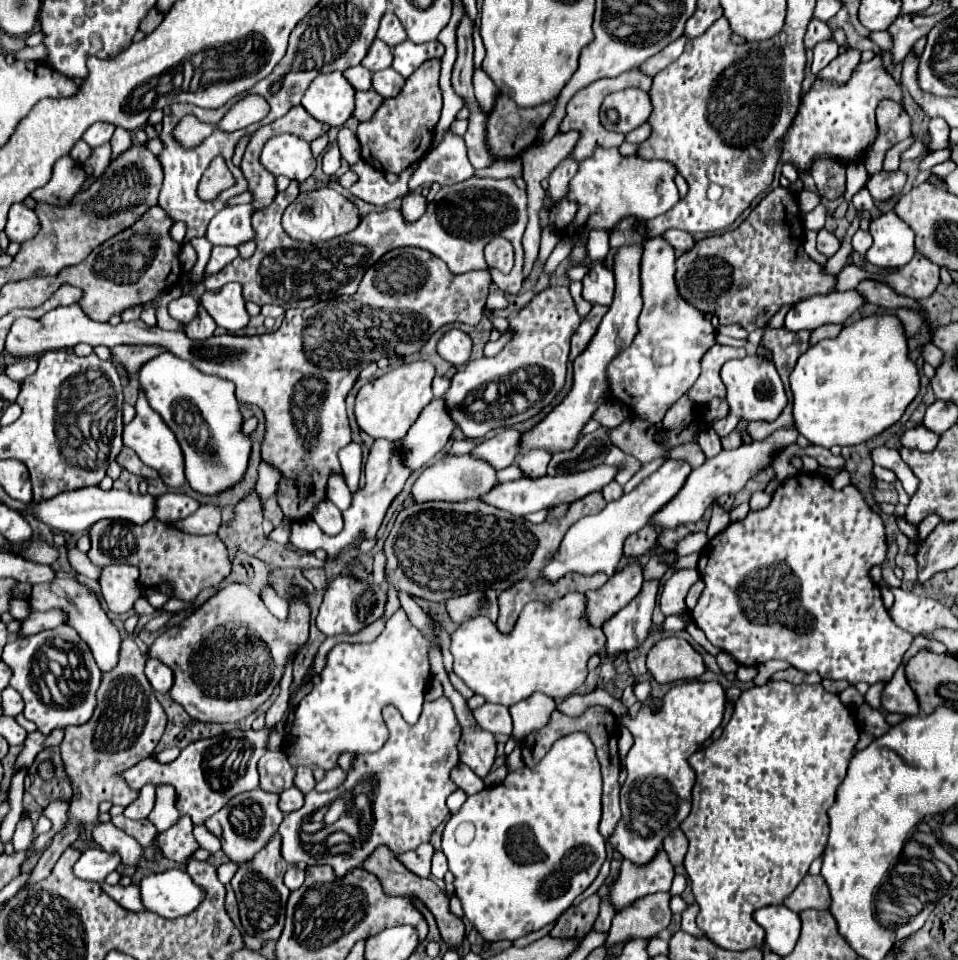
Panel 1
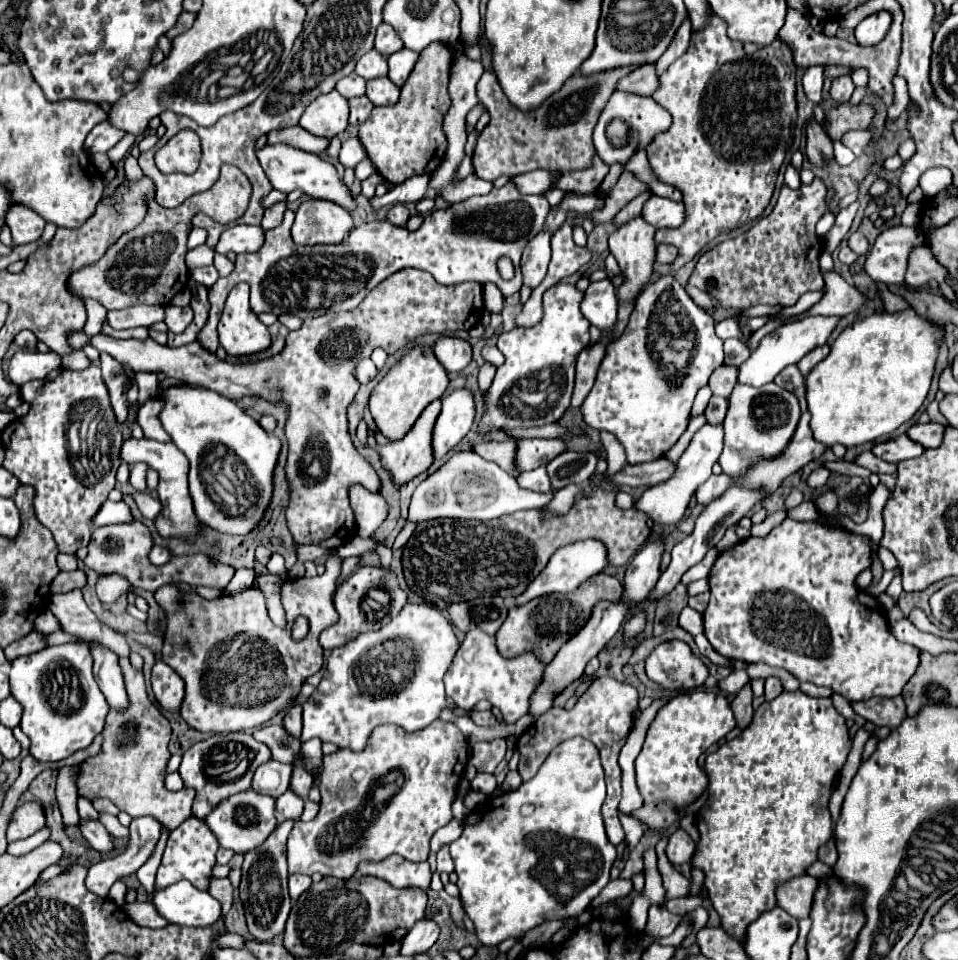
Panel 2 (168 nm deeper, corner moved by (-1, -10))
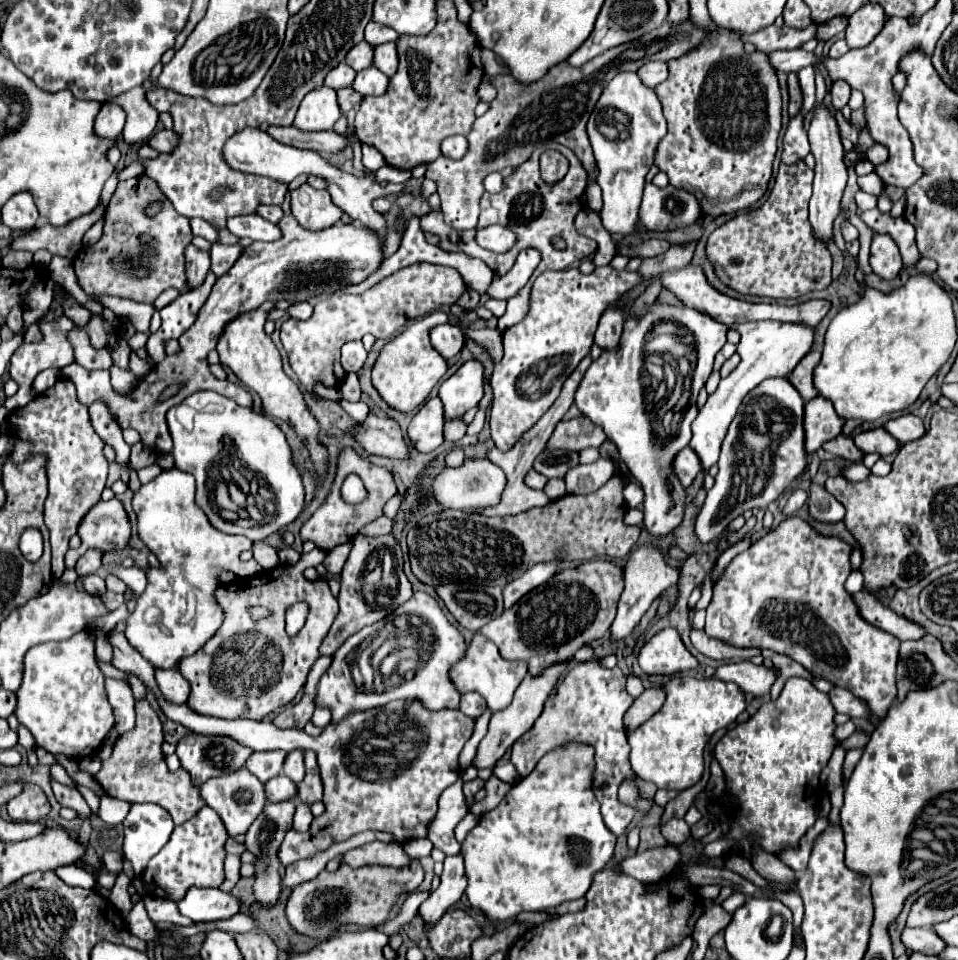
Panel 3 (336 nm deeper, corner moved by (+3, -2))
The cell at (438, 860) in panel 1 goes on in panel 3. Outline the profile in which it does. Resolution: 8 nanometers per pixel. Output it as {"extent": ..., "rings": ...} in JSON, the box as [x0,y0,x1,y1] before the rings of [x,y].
{"extent":[429,778,469,856],"rings":[[[457,778],[455,784],[451,784],[439,798],[439,810],[435,816],[435,822],[431,822],[429,840],[435,848],[443,850],[445,856],[459,854],[461,844],[455,840],[453,830],[459,824],[459,820],[469,812],[467,800],[463,794],[463,780]]]}

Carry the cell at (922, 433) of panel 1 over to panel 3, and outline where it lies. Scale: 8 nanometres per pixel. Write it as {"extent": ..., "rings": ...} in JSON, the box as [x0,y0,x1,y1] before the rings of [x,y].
{"extent":[853,428,901,458],"rings":[[[875,428],[875,430],[869,430],[869,432],[861,432],[853,440],[855,440],[855,446],[859,450],[863,450],[865,454],[867,452],[877,452],[883,458],[897,452],[899,446],[901,446],[885,428]]]}

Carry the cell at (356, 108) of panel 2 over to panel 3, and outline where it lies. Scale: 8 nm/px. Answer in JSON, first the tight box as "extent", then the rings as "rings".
{"extent":[337,88,361,114],"rings":[[[351,88],[337,90],[337,98],[339,98],[339,106],[341,106],[343,114],[347,114],[355,104],[361,102],[361,96],[355,90],[351,90]]]}

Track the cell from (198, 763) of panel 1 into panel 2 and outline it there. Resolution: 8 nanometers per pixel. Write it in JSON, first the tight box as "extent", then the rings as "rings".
{"extent":[179,732,271,820],"rings":[[[229,732],[229,734],[213,734],[211,738],[193,744],[185,754],[179,766],[179,774],[187,788],[197,792],[193,802],[193,816],[205,820],[207,814],[227,796],[243,792],[251,786],[251,778],[257,766],[271,760],[271,750],[265,744],[257,742],[253,736],[245,732]]]}

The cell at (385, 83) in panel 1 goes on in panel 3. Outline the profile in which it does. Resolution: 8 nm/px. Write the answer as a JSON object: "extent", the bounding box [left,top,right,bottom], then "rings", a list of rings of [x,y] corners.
{"extent":[353,66,389,96],"rings":[[[371,66],[371,68],[357,72],[353,88],[361,96],[381,96],[389,88],[389,76],[385,76],[381,70]]]}

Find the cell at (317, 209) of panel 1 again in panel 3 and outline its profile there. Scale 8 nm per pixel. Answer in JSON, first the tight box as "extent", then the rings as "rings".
{"extent":[291,184,343,230],"rings":[[[307,184],[291,192],[291,212],[305,230],[329,228],[343,216],[343,210],[333,204],[327,190],[313,190]]]}

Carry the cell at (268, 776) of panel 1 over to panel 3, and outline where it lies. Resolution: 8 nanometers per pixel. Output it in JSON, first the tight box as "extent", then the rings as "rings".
{"extent":[245,750,287,784],"rings":[[[283,750],[253,752],[245,766],[247,766],[247,770],[249,770],[251,774],[255,774],[255,776],[265,784],[265,782],[269,782],[271,778],[275,778],[275,776],[281,774],[285,756],[287,756],[287,752],[283,752]]]}

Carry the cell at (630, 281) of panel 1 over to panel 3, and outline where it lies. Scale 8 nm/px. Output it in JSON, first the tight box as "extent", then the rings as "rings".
{"extent":[587,72,667,236],"rings":[[[633,72],[617,74],[603,90],[591,118],[587,134],[597,160],[597,184],[603,190],[601,220],[609,234],[635,236],[641,228],[639,204],[645,186],[645,174],[653,166],[653,154],[659,140],[667,134],[667,120],[655,90],[643,86]]]}

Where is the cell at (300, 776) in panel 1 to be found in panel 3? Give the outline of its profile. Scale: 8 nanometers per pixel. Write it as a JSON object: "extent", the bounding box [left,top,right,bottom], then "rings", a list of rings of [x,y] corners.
{"extent":[283,750,305,784],"rings":[[[295,750],[287,754],[287,762],[283,766],[283,774],[291,778],[295,784],[299,784],[305,776],[305,764],[303,764],[303,750]]]}

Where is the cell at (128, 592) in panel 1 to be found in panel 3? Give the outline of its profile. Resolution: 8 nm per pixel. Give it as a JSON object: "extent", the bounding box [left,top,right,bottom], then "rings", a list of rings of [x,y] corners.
{"extent":[83,576,107,596],"rings":[[[87,576],[87,578],[83,580],[83,586],[85,586],[85,590],[87,590],[89,594],[95,594],[95,596],[103,596],[103,594],[107,592],[105,580],[99,578],[99,576]]]}

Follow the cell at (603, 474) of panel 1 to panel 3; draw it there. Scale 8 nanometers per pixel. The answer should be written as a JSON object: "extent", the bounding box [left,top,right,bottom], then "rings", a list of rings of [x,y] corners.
{"extent":[673,448,701,488],"rings":[[[683,448],[675,458],[673,458],[673,474],[679,478],[681,486],[687,488],[693,478],[697,476],[697,472],[701,470],[699,466],[699,460],[695,458],[695,452],[691,448]]]}

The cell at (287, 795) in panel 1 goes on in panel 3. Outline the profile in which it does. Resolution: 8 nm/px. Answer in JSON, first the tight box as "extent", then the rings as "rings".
{"extent":[265,776,297,802],"rings":[[[277,776],[265,784],[269,802],[287,802],[297,798],[297,786],[287,776]]]}

